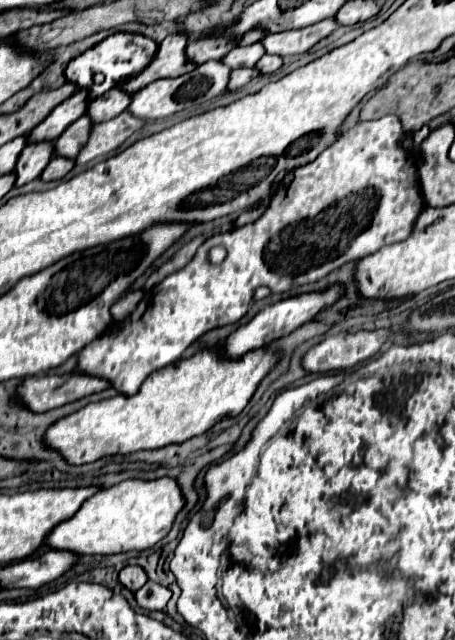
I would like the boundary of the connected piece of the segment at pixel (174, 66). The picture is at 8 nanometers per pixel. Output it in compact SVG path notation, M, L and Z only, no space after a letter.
M184 32L166 36L158 48L158 54L154 56L154 62L150 62L150 66L146 66L146 70L142 70L142 74L128 80L122 88L126 92L138 92L154 80L176 78L186 72L192 72L196 68L196 64L186 58L186 40L188 38Z

